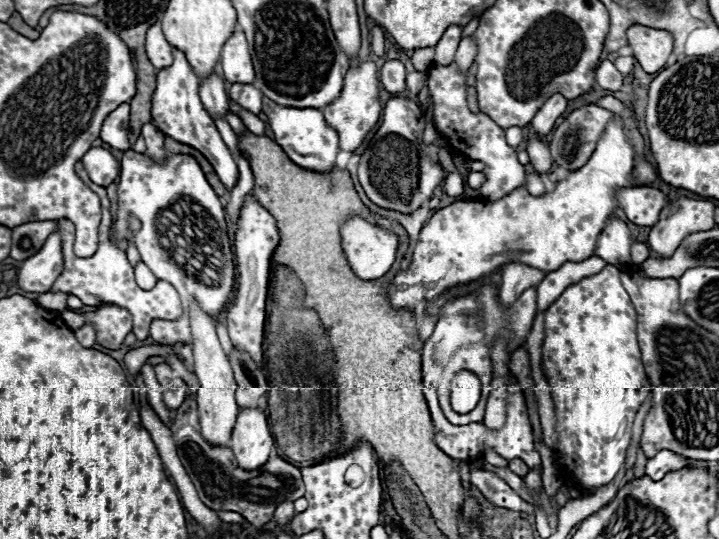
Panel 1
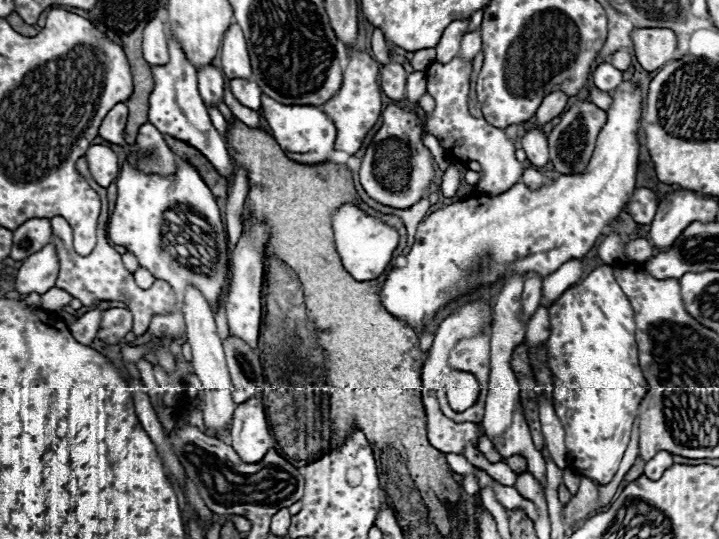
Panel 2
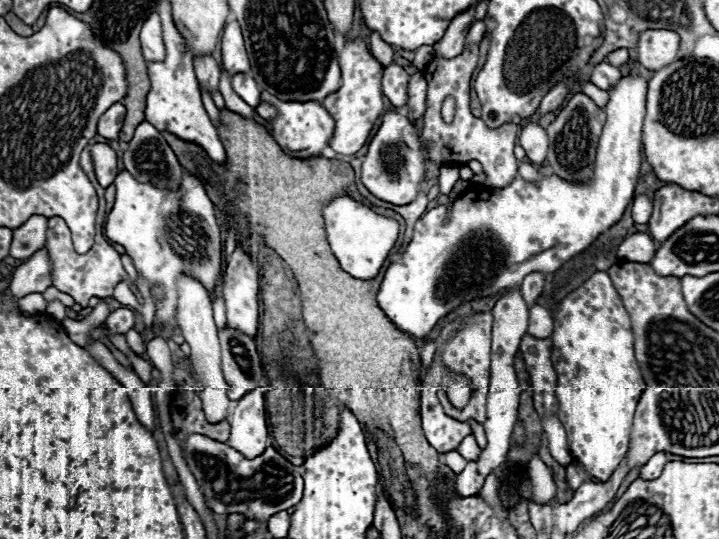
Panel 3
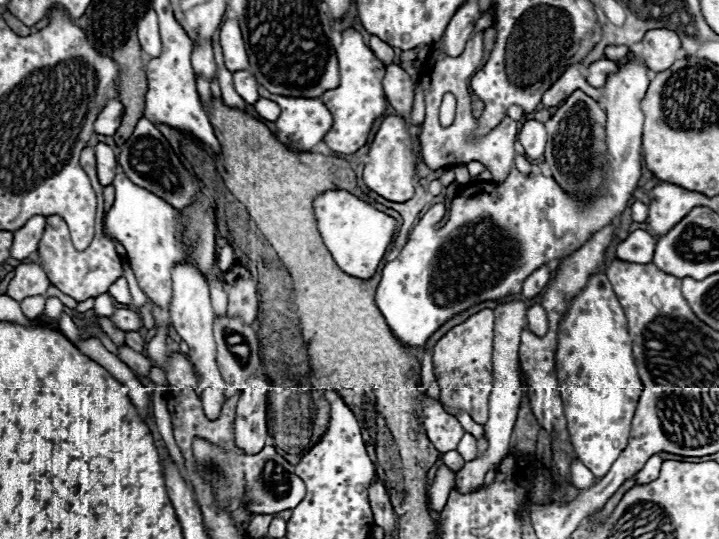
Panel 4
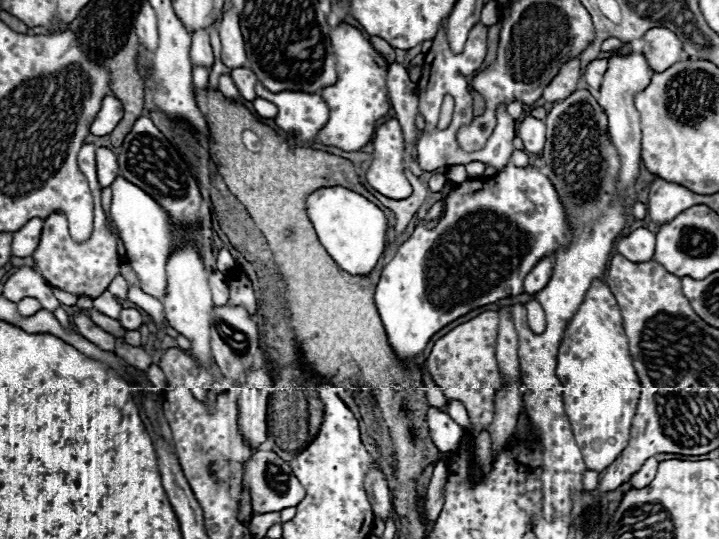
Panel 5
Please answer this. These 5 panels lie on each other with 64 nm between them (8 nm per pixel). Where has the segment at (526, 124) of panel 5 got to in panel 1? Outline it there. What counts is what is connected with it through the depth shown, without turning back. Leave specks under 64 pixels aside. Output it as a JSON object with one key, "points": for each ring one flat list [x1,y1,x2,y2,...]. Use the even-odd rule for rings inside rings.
{"points":[[532,136,530,140,528,140,528,154,530,154,530,164,534,166,534,170,542,176,542,178,546,178,548,174,550,174,550,170,552,170,552,164,554,164,554,160,552,160,552,156,550,156,550,152,548,152,548,146,540,140,540,138,536,138,536,136]]}

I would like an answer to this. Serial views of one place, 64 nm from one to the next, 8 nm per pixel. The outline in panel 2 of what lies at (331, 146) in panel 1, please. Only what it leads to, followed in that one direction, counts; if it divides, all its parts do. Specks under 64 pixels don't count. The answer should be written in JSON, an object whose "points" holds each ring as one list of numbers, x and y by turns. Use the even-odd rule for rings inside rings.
{"points":[[266,94,262,96,262,114,272,128,272,136,288,154,288,158,300,164,324,164,336,142,336,128,332,120,316,106,284,106]]}

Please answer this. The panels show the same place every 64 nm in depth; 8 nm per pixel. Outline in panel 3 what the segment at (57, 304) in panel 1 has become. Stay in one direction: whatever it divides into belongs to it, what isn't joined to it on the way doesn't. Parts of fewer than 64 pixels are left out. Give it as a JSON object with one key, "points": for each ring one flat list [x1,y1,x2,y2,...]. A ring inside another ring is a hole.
{"points":[[50,286,42,296,44,296,44,300,46,300,46,302,54,302,54,300,58,300,58,302,62,302,64,306,74,306,74,300,72,300,68,294,64,294,64,292,56,290,54,286]]}

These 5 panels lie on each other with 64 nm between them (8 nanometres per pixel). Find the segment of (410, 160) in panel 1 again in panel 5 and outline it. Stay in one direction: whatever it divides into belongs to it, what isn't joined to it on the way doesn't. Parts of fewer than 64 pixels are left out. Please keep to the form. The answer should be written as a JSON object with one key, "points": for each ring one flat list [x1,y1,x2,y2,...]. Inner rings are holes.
{"points":[[396,118,384,122,374,136,374,156,366,172,368,184,382,196,404,200,412,194,412,186,404,168,404,134]]}

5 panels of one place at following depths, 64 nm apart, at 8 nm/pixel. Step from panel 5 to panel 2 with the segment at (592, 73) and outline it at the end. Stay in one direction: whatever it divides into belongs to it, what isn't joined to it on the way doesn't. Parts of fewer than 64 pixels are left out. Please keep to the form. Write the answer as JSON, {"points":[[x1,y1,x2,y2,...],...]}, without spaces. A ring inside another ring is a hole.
{"points":[[602,62,602,64,594,70,592,80,594,80,596,88,600,88,600,90,604,90,604,92,610,92,610,90,616,90,616,88,622,84,622,72,616,70,612,64]]}

